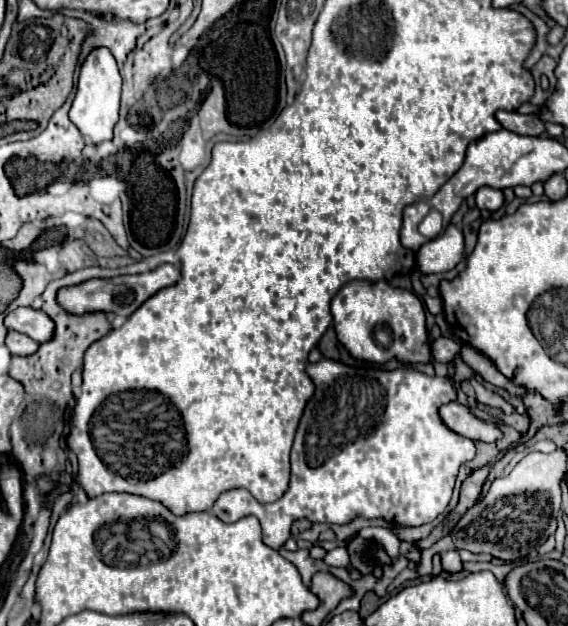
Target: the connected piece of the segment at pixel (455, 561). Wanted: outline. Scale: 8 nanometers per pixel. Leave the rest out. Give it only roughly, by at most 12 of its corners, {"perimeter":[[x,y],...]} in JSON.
{"perimeter":[[446,551],[442,555],[442,569],[460,571],[462,561],[458,551]]}

